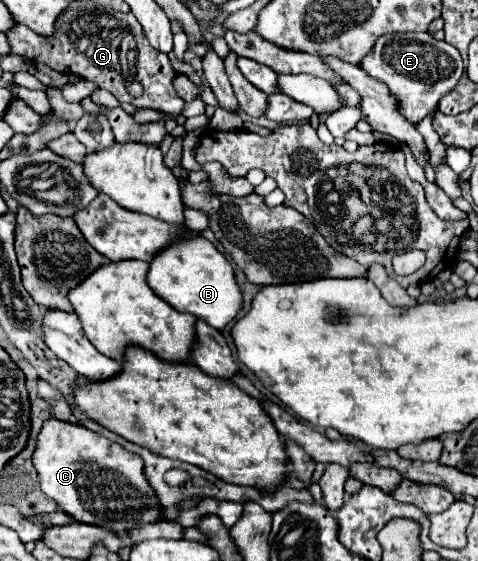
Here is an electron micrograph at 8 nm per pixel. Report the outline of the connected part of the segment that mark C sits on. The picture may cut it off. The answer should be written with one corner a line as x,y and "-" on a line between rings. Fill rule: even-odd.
55,418
47,420
39,434
33,464
41,490
57,502
61,512
81,524
101,526
119,536
127,536
135,524
163,520
163,506
145,478
143,458
81,424
67,424

